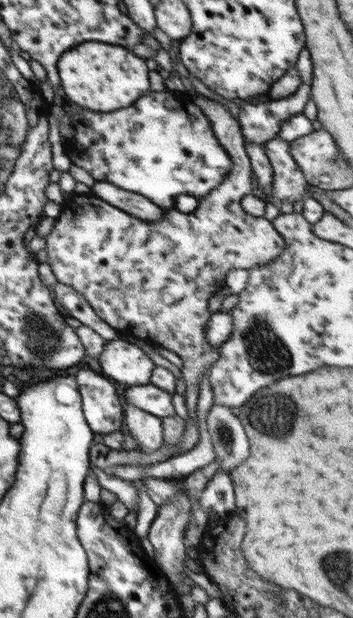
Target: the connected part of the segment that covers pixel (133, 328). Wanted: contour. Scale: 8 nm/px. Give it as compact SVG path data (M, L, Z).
M201 89L201 95L198 95L197 97L194 96L192 98L192 101L196 106L199 107L201 112L203 112L203 114L206 116L206 119L210 121L210 123L212 124L214 134L216 135L216 138L220 141L220 144L224 147L224 150L227 150L227 153L230 155L230 158L232 159L232 162L233 162L232 170L229 172L229 175L220 183L220 186L217 186L216 188L214 188L204 198L198 199L198 204L197 204L197 207L195 208L195 211L192 211L191 213L182 213L181 211L178 211L177 208L165 210L164 218L162 220L159 220L158 222L144 222L143 220L134 218L132 215L126 214L126 212L124 212L123 210L118 210L118 208L116 208L115 206L108 204L108 202L104 202L104 200L102 200L100 197L96 197L94 194L89 193L86 195L82 195L82 194L73 193L73 195L69 197L68 200L65 200L64 203L62 203L63 207L62 207L60 215L55 220L54 226L52 227L52 233L48 234L48 236L45 238L46 246L44 250L46 250L46 254L48 254L47 263L50 265L50 268L52 269L54 276L56 276L57 281L61 282L62 284L66 284L66 286L71 286L74 290L76 290L76 292L79 292L88 301L88 304L96 311L96 314L98 315L98 317L101 320L104 320L104 322L108 323L108 326L112 326L112 328L114 328L114 330L118 331L120 334L133 337L136 340L140 339L152 346L158 346L160 348L164 348L171 352L174 352L174 354L178 355L182 359L182 361L184 362L184 366L181 372L183 373L183 380L187 385L186 392L183 396L185 397L186 408L188 412L188 419L197 420L196 419L196 403L199 397L198 390L200 390L200 379L202 377L209 376L209 372L210 372L210 369L212 368L213 362L216 362L216 360L218 360L218 356L220 356L219 346L210 345L210 343L206 341L206 324L208 324L208 320L210 319L210 315L211 315L210 311L208 311L208 299L214 296L215 288L222 281L225 280L226 274L229 270L232 270L234 268L244 268L248 270L248 269L251 269L253 266L269 263L270 261L273 261L273 257L275 257L277 254L280 254L282 250L284 250L285 244L284 244L284 239L282 238L282 236L280 236L280 234L277 233L277 230L274 228L274 225L271 223L270 220L267 220L265 217L257 217L257 216L248 214L242 208L241 200L244 198L244 196L246 196L247 194L251 194L252 192L253 170L251 169L251 160L249 159L248 153L246 152L246 149L245 149L245 138L243 137L243 134L240 132L240 126L239 126L239 122L237 121L237 118L235 118L235 116L232 116L232 114L230 113L230 110L224 105L224 101L221 103L219 99L209 94L207 97L207 93L205 92L204 92L204 97L203 97L202 89Z

